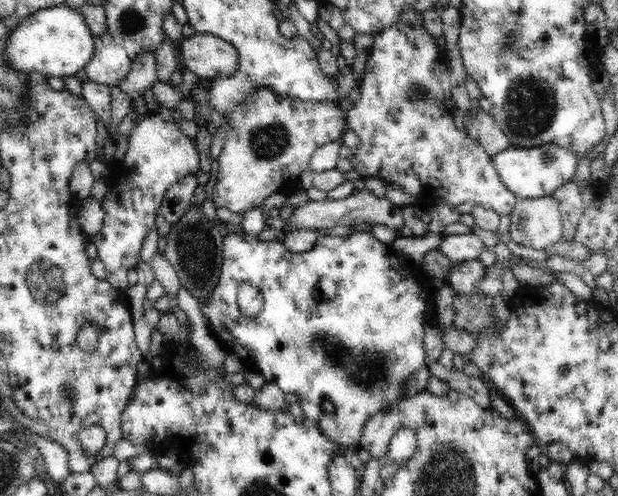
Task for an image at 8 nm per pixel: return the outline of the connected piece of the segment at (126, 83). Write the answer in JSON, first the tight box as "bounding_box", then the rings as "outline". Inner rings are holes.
{"bounding_box":[120,51,157,101],"outline":[[[144,51],[140,53],[134,63],[132,63],[131,71],[120,82],[120,90],[128,94],[128,99],[131,101],[132,96],[144,96],[144,91],[152,89],[152,85],[157,82],[156,76],[156,57],[157,54],[153,51]]]}

